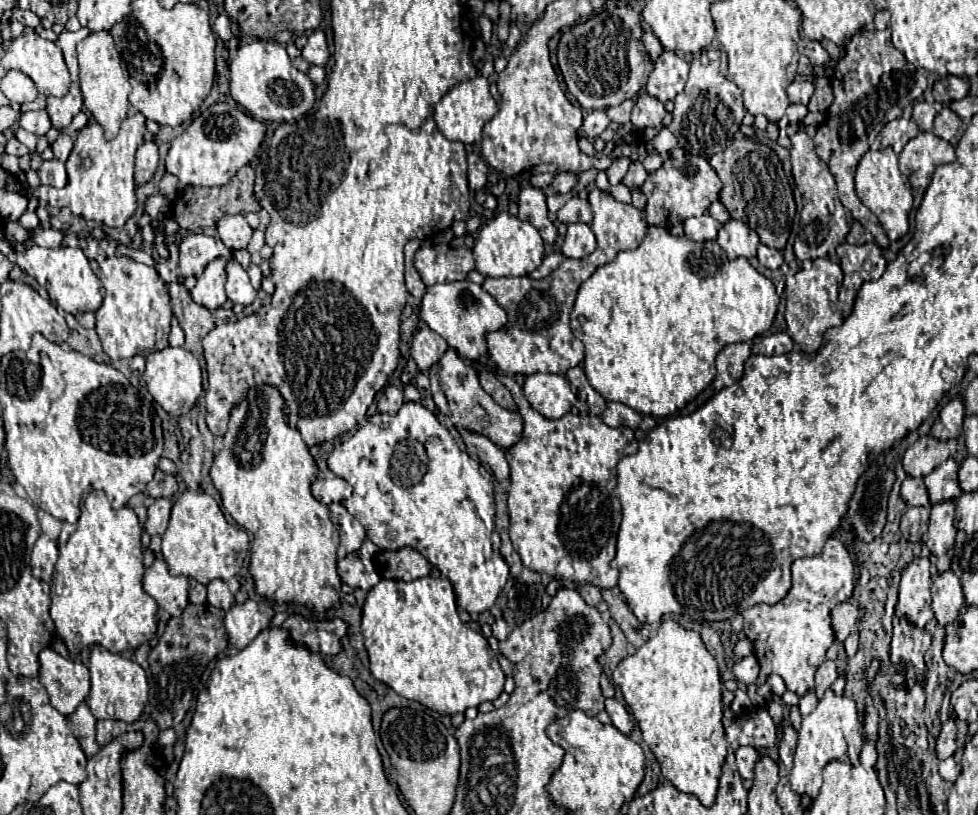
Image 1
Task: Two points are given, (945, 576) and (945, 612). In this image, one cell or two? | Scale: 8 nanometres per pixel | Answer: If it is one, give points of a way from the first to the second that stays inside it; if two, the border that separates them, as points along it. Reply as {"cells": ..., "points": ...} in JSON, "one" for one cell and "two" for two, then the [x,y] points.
{"cells":"one","points":[[944,602]]}

